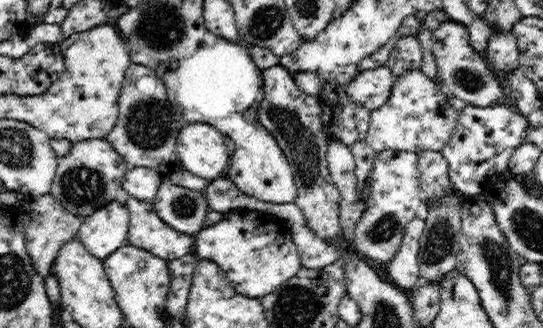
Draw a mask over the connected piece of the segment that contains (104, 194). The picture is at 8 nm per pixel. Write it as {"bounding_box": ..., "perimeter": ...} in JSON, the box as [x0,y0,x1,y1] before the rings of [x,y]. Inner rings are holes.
{"bounding_box":[50,139,129,218],"perimeter":[[[91,139],[73,143],[67,156],[58,158],[50,194],[72,215],[84,218],[111,201],[123,203],[128,198],[122,182],[129,167],[107,139]]]}

